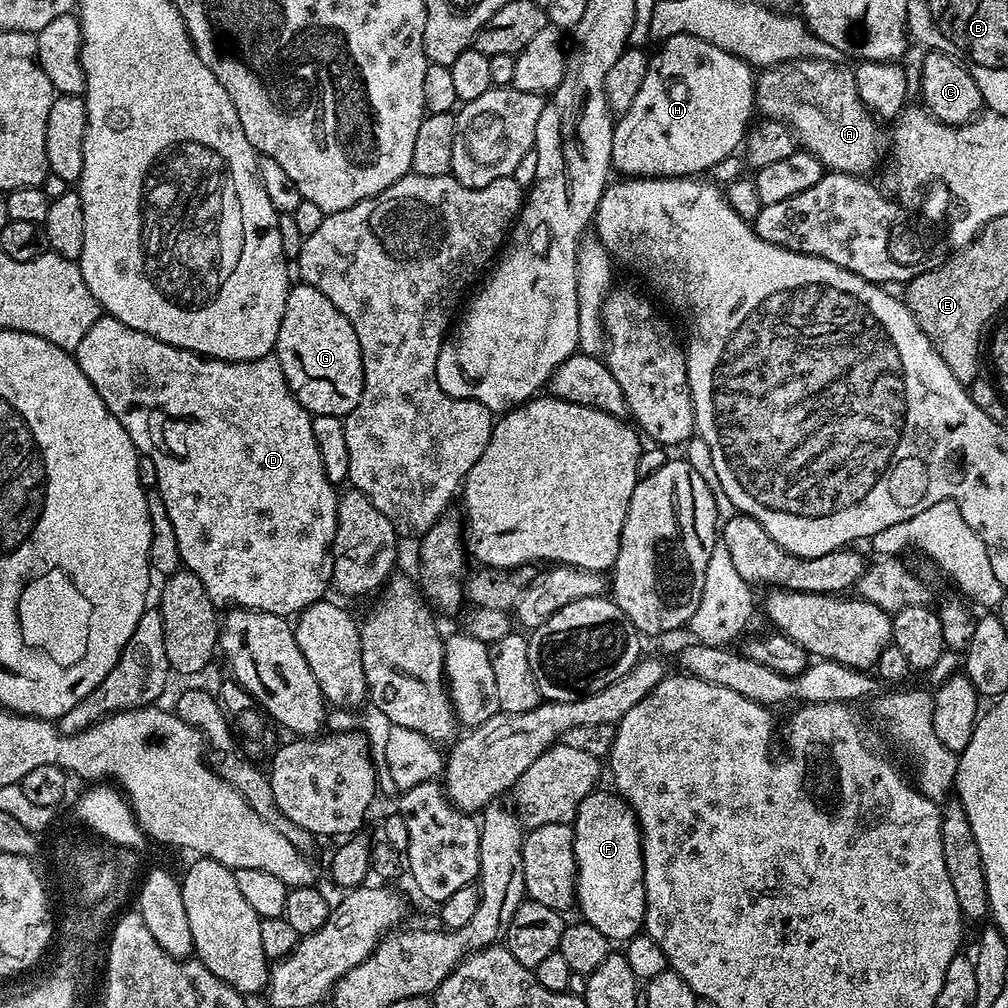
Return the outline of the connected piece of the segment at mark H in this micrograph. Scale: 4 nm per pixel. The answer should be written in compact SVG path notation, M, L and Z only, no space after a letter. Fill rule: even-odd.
M675 36L663 41L659 45L660 53L653 55L648 62L646 78L642 78L642 86L630 110L619 113L612 129L612 166L615 171L624 178L635 178L637 176L691 176L707 173L708 168L714 166L727 156L733 155L743 145L744 135L748 133L750 125L754 120L754 109L756 106L756 76L751 64L742 58L714 46L710 42L702 42L702 38L693 36Z

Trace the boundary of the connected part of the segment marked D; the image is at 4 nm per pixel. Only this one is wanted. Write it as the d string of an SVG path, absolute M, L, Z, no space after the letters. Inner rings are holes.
M101 314L86 330L86 338L78 342L75 358L82 374L90 378L94 390L106 402L110 414L122 422L126 434L134 442L140 456L151 458L158 470L156 488L162 502L166 502L166 514L170 514L170 522L174 522L174 535L178 537L180 563L187 571L194 573L206 586L206 594L210 594L213 604L217 606L235 606L252 608L256 612L269 612L285 618L295 617L303 610L325 595L326 580L320 577L320 563L325 563L329 555L332 539L336 533L338 522L338 488L326 478L326 470L322 466L322 454L318 454L318 442L314 442L312 416L297 401L286 382L286 374L282 374L282 366L275 355L263 356L250 362L230 362L229 360L209 360L197 352L182 350L170 346L166 342L158 342L158 338L150 338L150 334L142 334L142 330L134 330L118 318Z

